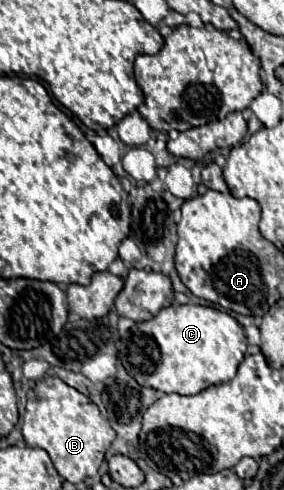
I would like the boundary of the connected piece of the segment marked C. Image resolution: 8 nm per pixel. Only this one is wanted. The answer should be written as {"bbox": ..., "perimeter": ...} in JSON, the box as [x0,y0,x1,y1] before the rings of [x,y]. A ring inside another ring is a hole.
{"bbox":[120,304,246,396],"perimeter":[[[172,304],[152,320],[132,326],[122,344],[120,360],[140,386],[192,396],[208,386],[230,382],[246,356],[246,346],[246,334],[230,314],[210,306]]]}

